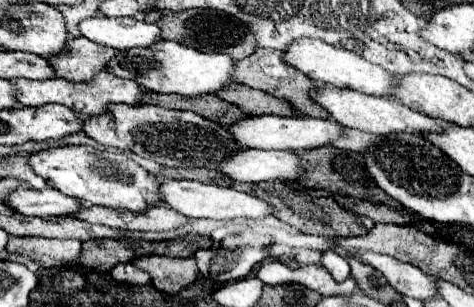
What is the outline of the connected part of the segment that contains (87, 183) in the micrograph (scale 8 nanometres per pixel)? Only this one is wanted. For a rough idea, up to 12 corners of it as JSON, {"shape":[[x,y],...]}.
{"shape":[[66,145],[30,155],[50,187],[144,211],[160,179],[124,153]]}

